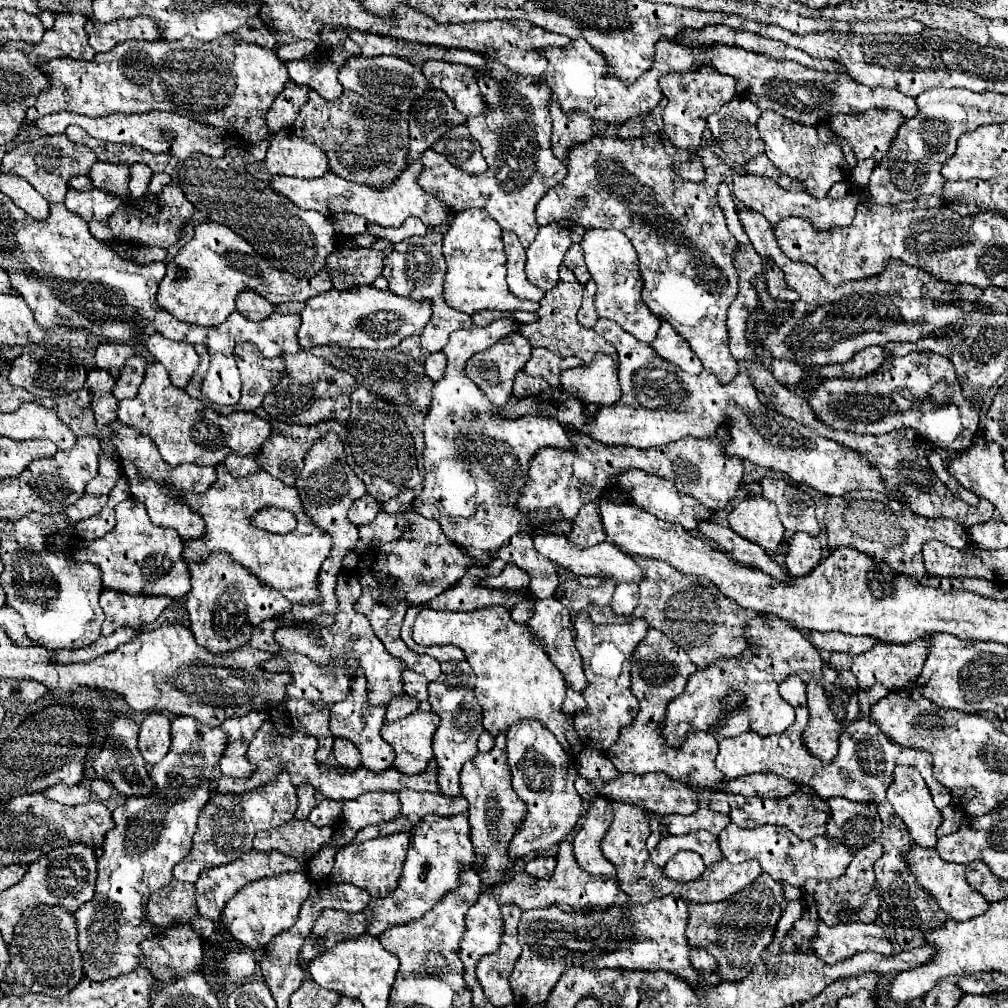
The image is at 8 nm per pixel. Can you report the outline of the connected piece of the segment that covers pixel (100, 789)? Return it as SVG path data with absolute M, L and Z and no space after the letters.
M101 778L91 780L91 792L95 792L97 798L111 798L113 796L113 790L111 790L109 782L101 780Z

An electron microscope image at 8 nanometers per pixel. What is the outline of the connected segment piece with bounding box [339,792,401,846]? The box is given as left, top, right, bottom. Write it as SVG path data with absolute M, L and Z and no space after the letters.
M367 792L357 800L343 802L343 836L341 846L349 844L353 836L369 824L383 824L397 818L399 812L399 794L397 792Z

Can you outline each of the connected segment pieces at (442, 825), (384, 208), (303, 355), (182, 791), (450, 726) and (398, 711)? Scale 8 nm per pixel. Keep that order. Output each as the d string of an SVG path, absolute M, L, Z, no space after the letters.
M463 812L449 818L433 816L433 822L421 820L416 826L409 832L411 844L407 850L399 886L389 896L371 900L363 910L367 916L367 934L375 938L389 926L405 924L425 916L429 908L439 904L449 892L453 892L453 888L461 886L461 868L475 870L477 874L483 872L483 864L479 864L479 856L471 842L469 816L465 816Z
M415 160L409 164L409 168L405 168L405 172L401 172L401 176L397 180L393 180L393 184L385 184L385 188L369 188L369 184L353 184L351 180L341 180L339 176L333 176L333 172L327 172L325 176L313 178L313 180L275 176L271 180L271 188L277 190L279 194L287 196L299 208L315 210L325 216L335 216L339 212L355 214L355 216L371 220L373 224L383 226L383 228L395 228L395 226L403 224L403 220L409 216L421 218L427 226L447 224L451 208L419 188L419 184L417 184L419 174L421 174L421 162Z
M297 352L281 356L287 366L287 388L285 390L271 390L263 402L267 414L275 416L283 422L297 422L297 424L317 424L317 420L339 420L345 422L349 418L351 408L351 392L357 388L355 376L345 370L335 368L327 360L313 356L311 352Z
M189 716L175 718L169 752L149 770L155 782L153 794L129 796L125 804L115 808L115 828L105 834L103 854L97 860L95 896L75 912L87 978L101 982L135 970L141 962L139 942L163 932L145 922L145 904L151 892L171 882L173 866L189 854L197 816L211 794L211 770L225 746L227 736L221 728L209 728Z
M467 660L441 662L441 676L429 682L431 710L441 718L441 724L433 736L433 752L439 762L439 784L445 796L459 796L459 772L461 766L477 754L477 738L483 732L481 706L473 694L475 676Z
M407 696L395 698L395 700L391 700L391 702L387 704L385 720L387 720L387 722L395 722L395 720L399 720L399 718L403 718L403 716L415 712L415 710L417 710L417 704L419 704L417 700L407 698Z

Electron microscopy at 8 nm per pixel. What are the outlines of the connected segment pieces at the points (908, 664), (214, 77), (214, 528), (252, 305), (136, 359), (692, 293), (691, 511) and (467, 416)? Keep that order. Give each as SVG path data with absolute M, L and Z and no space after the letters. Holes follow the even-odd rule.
M927 636L913 640L913 642L905 645L880 642L875 648L867 650L865 654L853 656L853 658L847 656L847 654L831 654L829 668L833 672L837 672L837 674L851 672L857 678L859 692L869 690L875 684L883 684L883 686L893 688L893 690L913 688L915 680L917 680L917 676L919 676L919 672L923 668L923 662L925 662L925 656L927 656L927 646L929 646L930 641L930 636Z
M231 34L211 42L197 42L191 36L177 42L127 40L111 52L95 54L93 60L51 60L45 64L45 74L51 82L49 92L43 92L37 104L27 110L27 124L61 110L93 118L113 112L141 114L169 110L233 132L233 136L247 142L261 142L271 136L265 114L289 80L287 66L275 52L259 44L233 40Z
M223 464L215 466L217 480L203 492L181 492L177 498L183 500L193 512L205 520L203 538L185 542L183 560L187 564L203 562L213 552L227 554L233 562L247 568L265 586L279 590L291 602L315 602L317 600L317 574L323 560L331 550L331 536L313 526L309 516L303 512L295 486L287 486L281 480L259 470L253 476L233 478ZM261 508L285 508L297 516L297 528L289 534L273 534L253 526L253 514Z
M241 292L241 296L237 296L237 310L253 322L261 322L273 314L273 306L269 304L269 300L257 296L257 292Z
M135 352L133 358L127 360L121 376L117 378L115 386L113 386L113 396L117 400L125 400L125 398L133 398L139 392L139 386L143 382L145 376L145 368L147 368L147 360L141 352Z
M647 136L647 138L591 138L585 144L577 144L569 152L567 176L561 184L549 190L541 204L537 204L537 222L541 226L549 222L569 220L583 228L615 228L621 230L637 250L639 270L643 278L641 296L649 310L667 320L693 348L701 364L711 370L721 382L731 382L739 364L729 352L729 330L727 330L727 308L737 296L739 272L733 266L739 242L733 238L725 224L725 214L717 202L717 188L723 182L723 176L733 176L735 172L727 168L719 156L709 148L699 150L677 150L669 138ZM697 152L703 158L707 178L701 184L683 180L673 172L675 162L685 162Z
M633 470L633 472L621 472L617 474L617 486L627 492L627 496L631 498L633 504L637 504L639 508L643 508L645 512L665 520L665 522L677 522L681 524L687 532L697 528L697 520L699 518L711 518L713 512L709 512L707 508L703 508L701 504L697 504L697 500L693 500L693 496L685 496L683 492L677 492L677 488L673 486L671 480L661 480L659 476L649 476L647 472L641 470Z
M503 318L483 328L471 326L453 332L449 344L443 348L447 354L447 370L433 386L431 410L425 416L425 480L421 494L413 502L413 510L437 520L445 536L479 564L491 564L495 552L513 534L538 536L567 534L571 530L571 522L565 520L557 508L527 514L515 508L517 492L525 482L533 454L543 446L569 448L571 442L561 424L557 424L553 416L501 420L501 416L493 416L499 408L493 408L477 384L465 376L469 356L493 346L513 330L517 330L517 322ZM473 412L477 412L477 420L473 420Z

